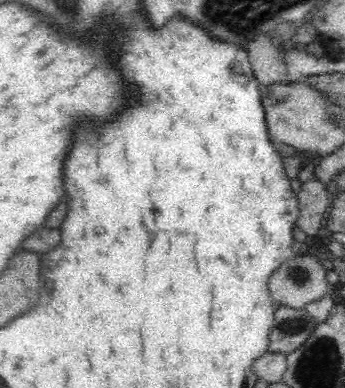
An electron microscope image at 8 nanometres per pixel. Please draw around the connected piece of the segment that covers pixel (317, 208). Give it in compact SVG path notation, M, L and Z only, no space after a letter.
M313 176L308 182L301 184L301 191L296 196L299 215L295 226L303 230L308 238L317 236L323 214L329 205L325 185Z

